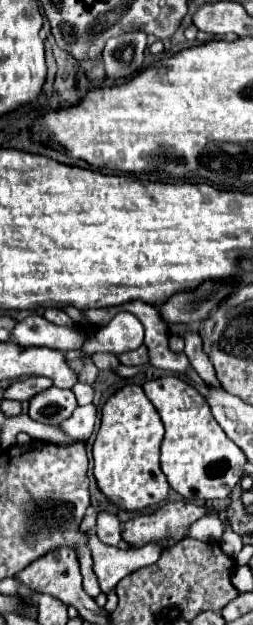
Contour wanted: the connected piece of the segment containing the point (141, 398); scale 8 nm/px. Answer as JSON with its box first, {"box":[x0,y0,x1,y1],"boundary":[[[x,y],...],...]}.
{"box":[93,385,169,511],"boundary":[[[139,385],[119,389],[103,407],[101,427],[93,443],[95,479],[101,493],[123,511],[143,511],[169,495],[169,483],[159,465],[163,423]]]}

